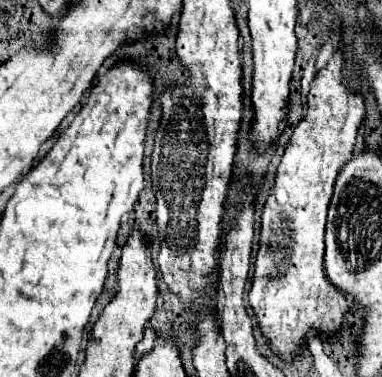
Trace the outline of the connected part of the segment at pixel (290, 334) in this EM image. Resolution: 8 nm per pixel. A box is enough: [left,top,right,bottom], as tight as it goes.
[248,52,364,358]

